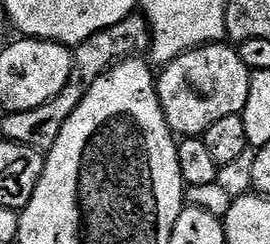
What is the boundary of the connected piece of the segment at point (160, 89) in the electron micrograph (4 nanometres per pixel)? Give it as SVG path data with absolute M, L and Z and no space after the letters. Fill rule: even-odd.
M229 43L200 45L179 55L156 74L157 94L170 129L182 138L201 137L218 119L244 113L251 70Z

